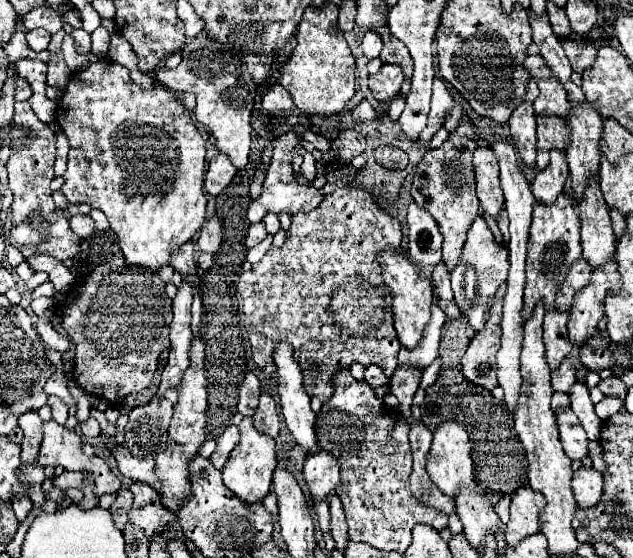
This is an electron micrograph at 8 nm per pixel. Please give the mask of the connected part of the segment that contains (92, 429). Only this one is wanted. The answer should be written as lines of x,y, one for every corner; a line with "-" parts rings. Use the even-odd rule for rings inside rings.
88,418
86,422
82,422
80,424
80,432
86,436
86,438
96,438
96,436
100,436
100,424
94,420
94,418

